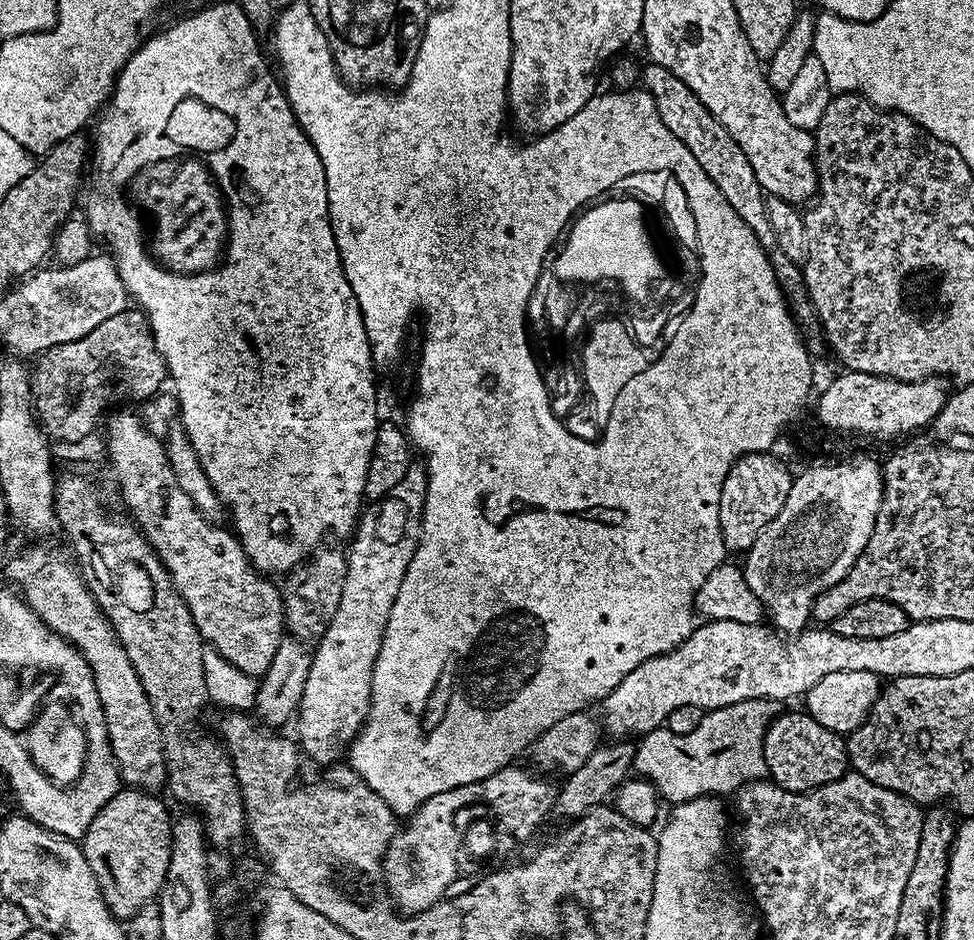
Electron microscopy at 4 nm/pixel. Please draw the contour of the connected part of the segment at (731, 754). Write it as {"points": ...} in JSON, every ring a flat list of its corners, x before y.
{"points":[[744,699,742,702,731,703,730,706,709,709,694,731,678,735,667,726,655,728,639,737,635,756,632,759,637,777,647,778,656,787,659,799,675,806,688,800,697,800,700,796,729,792,735,794,744,787,746,782,760,782,768,776,765,760,765,732,778,714,775,701,762,699]]}

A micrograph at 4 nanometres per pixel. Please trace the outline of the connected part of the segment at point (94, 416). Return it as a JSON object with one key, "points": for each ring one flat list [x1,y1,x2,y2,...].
{"points":[[128,306,78,340,56,344,37,355,34,362,36,364,32,366,31,379,33,412,36,413,37,423,51,441,76,442,99,427,97,424,100,414,110,402,108,372,102,368,110,359,119,364,129,394,134,398,140,398,139,400,152,398,163,389,167,381,167,364,154,342,148,318,136,306]]}

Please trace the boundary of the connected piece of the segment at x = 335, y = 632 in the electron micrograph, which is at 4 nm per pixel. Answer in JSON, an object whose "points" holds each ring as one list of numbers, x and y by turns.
{"points":[[423,463,409,464,406,478,402,478,402,482,398,482,398,486,390,490,390,494,371,501,361,511,351,537,352,545,346,548,348,569,346,582,342,582,342,598,338,602,338,610,334,610,334,618,330,618,326,634,320,636,315,643,310,675,306,678,306,690,302,690,302,702,294,717,294,736,301,753,307,759,309,756,310,759,317,760,320,766,336,764,341,759,340,755,349,751,352,741,359,736,368,721,368,713,372,711,374,666,382,650,382,638,390,622,390,610,394,610,394,598,398,598,398,590,402,590,402,578,406,578,406,570,420,545,427,489,428,473]]}

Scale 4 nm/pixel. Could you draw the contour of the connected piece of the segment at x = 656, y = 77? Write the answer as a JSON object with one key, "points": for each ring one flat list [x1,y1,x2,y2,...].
{"points":[[652,61,645,65,640,70,640,82,643,89,654,98,655,109,658,110,662,124,687,146,687,149,697,159,699,166,706,171,707,176,726,198,726,202,734,207,738,218,742,218,742,222,746,222,746,226,758,238,759,245,767,253,768,260,771,262,775,280,785,292,790,310,797,321,802,324,804,322,813,323,815,312,805,288,803,269,788,258,778,246,777,235,774,234,769,215,766,214,766,193,761,183,758,182,757,174,754,172,749,158,744,154,738,142,734,141,730,132,699,101,698,96,690,90,690,86,664,66,659,66]]}

